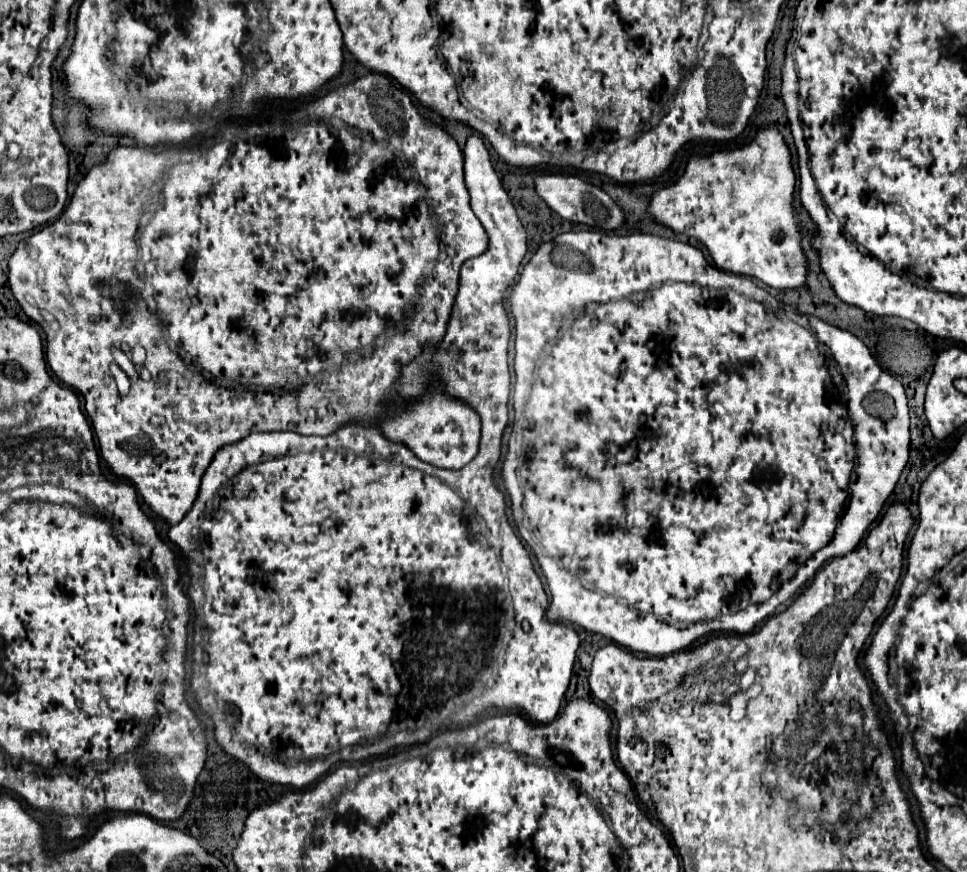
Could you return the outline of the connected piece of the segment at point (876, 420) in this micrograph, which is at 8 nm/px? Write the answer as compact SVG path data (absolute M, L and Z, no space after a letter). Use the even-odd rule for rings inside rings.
M580 230L580 231L576 231L576 232L575 232L575 231L571 231L571 232L568 232L568 234L560 234L560 235L558 235L558 238L554 238L554 240L552 240L552 242L544 242L544 244L542 244L542 246L540 246L540 248L538 248L538 250L536 250L536 254L534 254L534 256L532 256L532 260L530 260L530 262L528 262L528 264L526 264L526 266L524 266L524 270L522 270L522 274L520 274L520 280L518 280L518 282L516 282L516 284L514 284L514 288L512 288L512 294L510 294L510 312L512 312L512 316L514 316L514 320L516 320L516 340L515 340L515 358L514 358L514 372L515 372L515 375L516 375L516 381L515 381L515 383L514 383L514 388L513 388L513 395L514 395L514 405L513 405L513 407L514 407L514 412L515 412L515 421L517 421L517 422L516 422L516 427L515 427L515 432L513 432L513 433L514 433L514 434L512 434L512 436L511 436L511 438L510 438L510 440L509 440L509 444L508 444L508 451L507 451L507 453L506 453L506 456L505 456L505 458L504 458L504 462L503 462L503 464L502 464L502 472L500 472L500 476L502 476L502 482L504 482L504 488L506 488L506 492L507 492L507 493L508 493L508 495L509 495L509 498L510 498L510 505L511 505L511 506L509 506L509 508L510 508L510 510L511 510L511 513L512 513L512 515L513 515L513 519L514 519L514 524L515 524L515 527L516 527L516 529L517 529L517 532L518 532L518 534L519 534L519 535L520 535L520 537L521 537L521 538L522 538L522 540L523 540L523 542L524 542L524 543L525 543L525 544L526 544L526 545L528 545L528 546L530 546L530 548L532 548L532 550L534 550L534 554L536 554L536 558L538 558L538 564L540 564L540 568L542 568L542 572L544 572L544 576L546 576L546 580L548 580L548 588L550 588L550 594L552 594L552 604L550 604L550 610L548 610L548 620L554 620L554 622L572 622L572 624L576 624L576 626L580 626L580 628L584 628L584 630L590 630L590 632L596 632L596 634L600 634L600 636L604 636L604 638L608 638L608 640L612 640L612 642L616 642L616 644L618 644L618 646L624 646L624 648L626 648L626 650L630 650L630 652L640 652L640 654L642 654L642 652L644 652L644 654L646 654L646 656L668 656L668 654L674 654L674 652L682 652L682 650L686 650L686 648L690 648L690 646L692 646L692 644L694 644L694 642L696 642L696 640L700 640L700 637L703 637L703 636L706 636L706 635L708 635L708 634L711 634L711 633L717 633L717 632L729 632L729 633L730 633L730 632L734 632L734 634L740 634L740 635L743 635L743 634L748 634L748 632L752 632L752 628L754 628L754 626L756 626L756 624L758 624L758 622L762 622L762 620L766 620L766 618L768 618L768 616L772 616L772 614L774 614L774 612L776 612L776 608L778 608L778 606L780 606L780 604L784 604L784 602L786 602L786 600L790 600L790 598L793 598L793 596L795 596L795 595L796 595L796 594L797 594L797 593L798 593L798 591L799 591L799 590L800 590L800 586L802 586L802 584L806 584L806 582L808 582L808 580L810 580L810 578L813 578L813 577L814 577L814 576L815 576L815 574L816 574L816 573L817 573L817 572L818 572L818 570L819 570L819 568L821 568L821 567L822 567L822 566L823 566L823 565L824 565L824 562L826 562L826 561L827 561L827 560L829 560L829 559L832 559L832 558L834 558L834 557L838 557L838 556L843 556L843 555L845 555L845 554L848 554L848 552L852 552L852 550L854 550L854 548L856 548L856 546L858 546L858 544L860 544L860 540L862 540L862 538L864 538L864 534L866 534L866 530L868 530L868 526L870 526L870 524L872 524L872 522L874 522L874 520L876 520L876 518L878 518L878 514L880 514L880 510L882 510L882 506L884 506L884 502L886 502L886 500L888 500L888 496L890 496L890 494L892 494L892 490L894 490L894 486L896 486L896 482L898 482L898 478L900 478L900 474L902 474L902 470L904 470L904 466L906 466L906 464L908 464L908 458L910 458L910 414L908 414L908 402L906 402L906 394L904 394L904 386L902 386L902 382L900 382L900 380L898 380L898 378L894 378L894 376L890 376L890 374L886 374L886 372L884 372L884 370L882 370L882 368L880 368L880 366L878 366L878 362L876 362L876 360L874 360L874 356L872 356L872 354L870 354L870 350L868 350L868 348L866 348L866 344L864 344L864 342L862 342L862 340L858 340L858 338L856 338L856 336L854 336L854 334L850 334L850 332L846 332L846 330L840 330L840 328L836 328L836 326L832 326L832 324L826 324L826 322L822 322L822 320L820 320L820 318L816 318L816 317L815 317L815 316L809 316L809 321L810 321L810 323L811 323L811 328L812 328L812 330L813 330L813 332L810 332L810 328L804 328L804 326L800 326L800 324L796 324L796 322L792 322L792 320L790 320L790 318L788 318L788 316L786 316L786 314L784 314L784 312L776 312L776 310L772 310L772 308L768 308L768 306L766 306L766 304L770 304L770 306L772 306L772 308L778 308L778 302L776 302L776 300L774 300L774 296L770 296L770 292L766 292L766 290L764 290L764 288L760 288L760 286L756 286L756 284L754 284L754 282L752 282L752 280L750 280L750 278L746 278L746 276L740 276L740 274L730 274L730 272L724 272L724 270L718 270L718 268L716 268L716 266L712 266L712 264L710 264L710 262L708 262L708 260L706 260L706 258L704 258L704 254L702 254L702 252L700 252L700 250L698 250L698 248L694 248L694 246L690 246L690 244L684 244L684 242L678 242L678 240L668 240L668 238L660 238L660 236L652 236L652 234L642 234L642 233L637 233L637 232L635 232L635 233L632 233L632 234L630 234L630 235L624 235L624 236L622 236L622 235L619 235L619 234L617 234L617 233L614 233L614 232L612 232L612 233L608 233L608 232L603 232L603 231L601 231L601 230ZM818 340L820 340L820 342L824 342L824 344L828 344L828 346L830 346L830 352L832 352L832 356L834 356L834 360L836 360L836 362L838 362L838 366L840 366L840 370L838 370L838 366L836 366L836 364L834 364L834 360L832 360L832 356L830 356L830 354L828 354L828 350L826 350L826 346L822 346L822 344L820 344L820 342L818 342ZM608 388L616 388L616 396L600 396L600 392L602 392L602 390L608 390ZM854 466L856 466L856 480L854 480L854 482L852 482L852 484L850 484L850 476L852 476L852 474L854 474ZM850 490L852 490L852 500L850 500L850 504L848 504L848 510L846 510L846 500L848 500L848 492L850 492Z

